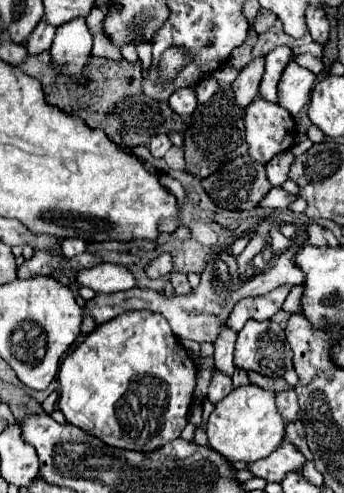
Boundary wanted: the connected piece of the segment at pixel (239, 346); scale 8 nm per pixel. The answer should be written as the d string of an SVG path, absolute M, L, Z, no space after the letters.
M250 319L238 333L234 363L266 377L282 377L292 369L292 351L284 329L274 321Z

